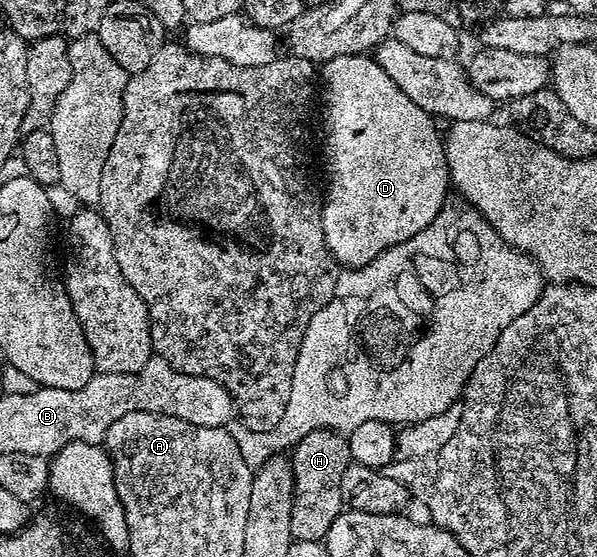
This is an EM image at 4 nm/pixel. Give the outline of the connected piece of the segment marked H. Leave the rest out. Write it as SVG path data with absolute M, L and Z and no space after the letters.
M317 429L300 439L292 450L294 506L290 535L294 541L322 541L344 511L342 476L352 464L348 440L341 432Z

